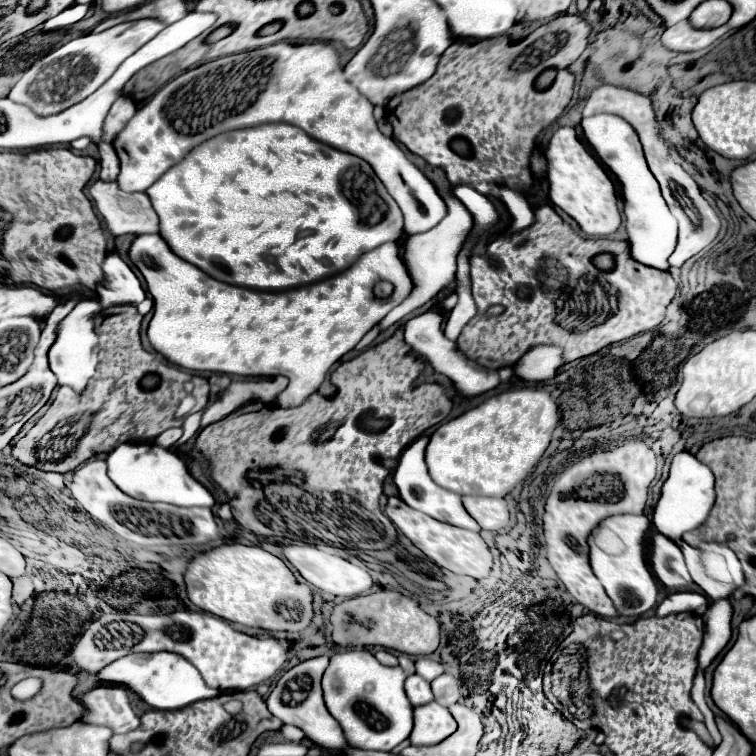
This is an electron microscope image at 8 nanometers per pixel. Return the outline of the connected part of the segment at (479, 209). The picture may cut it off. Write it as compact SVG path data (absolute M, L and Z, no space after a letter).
M460 184L454 188L456 198L468 208L468 212L472 212L474 222L476 222L476 230L486 230L492 224L496 224L498 214L496 208L492 206L492 202L486 196L480 196L472 186L468 184Z

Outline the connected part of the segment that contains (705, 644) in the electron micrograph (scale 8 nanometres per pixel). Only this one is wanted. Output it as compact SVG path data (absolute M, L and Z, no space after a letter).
M722 598L720 602L708 602L708 608L704 612L704 638L696 656L698 670L704 670L728 644L730 620L732 620L730 600Z

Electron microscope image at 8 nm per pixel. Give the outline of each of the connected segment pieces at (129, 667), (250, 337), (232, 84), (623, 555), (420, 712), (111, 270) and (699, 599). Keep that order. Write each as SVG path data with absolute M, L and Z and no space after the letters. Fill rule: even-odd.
M156 652L156 654L128 654L112 664L108 664L100 674L102 682L108 684L122 684L130 690L134 690L148 706L156 710L178 710L184 708L192 702L214 698L220 694L214 688L208 688L204 680L200 678L200 672L184 660L180 654L170 654L170 652Z
M160 234L138 236L132 242L130 258L144 274L146 288L154 298L154 316L148 326L148 338L156 352L172 364L196 372L220 372L230 376L288 376L288 390L302 390L304 400L324 382L328 362L336 364L362 340L368 330L372 330L394 306L398 306L408 292L412 292L412 280L408 278L408 270L400 258L396 242L386 242L376 250L362 254L348 270L332 278L282 292L250 290L214 280L200 268L178 258ZM378 280L394 282L396 292L390 298L376 298L372 288Z
M276 42L206 62L162 86L114 140L122 162L118 184L126 192L148 190L168 168L198 144L238 128L286 122L338 150L364 158L404 214L408 234L436 226L446 214L434 184L404 156L394 138L384 136L372 114L374 106L342 74L338 52L328 42Z
M624 514L624 516L606 518L588 538L592 572L604 586L610 600L614 602L618 616L624 618L638 618L644 612L652 610L658 602L658 584L650 568L646 566L646 556L644 556L644 538L648 530L650 530L650 520L644 514L640 516Z
M430 702L414 708L414 730L410 734L410 744L430 746L446 740L456 730L456 720L450 710L438 702Z
M110 252L104 260L104 284L100 288L96 288L96 292L100 294L100 304L102 308L110 308L110 306L118 306L118 304L140 304L146 298L146 292L140 284L140 280L136 280L136 276L132 276L132 270L128 268L128 262L118 254L118 252Z
M674 592L668 594L658 606L656 606L656 616L670 616L674 612L694 612L708 600L702 594L696 592Z

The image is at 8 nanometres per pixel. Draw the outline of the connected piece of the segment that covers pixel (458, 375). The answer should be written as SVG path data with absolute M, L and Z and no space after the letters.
M424 312L420 316L414 316L410 320L404 322L404 340L406 344L410 344L418 354L426 356L426 360L432 364L432 368L444 376L448 376L456 388L456 392L462 396L462 398L476 398L480 394L486 394L490 390L494 390L498 384L500 384L500 376L498 372L494 370L488 370L488 368L482 368L480 364L468 360L460 350L456 350L456 342L450 342L442 328L442 316L438 312Z

